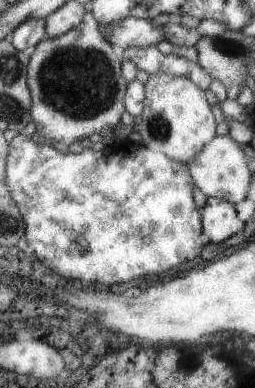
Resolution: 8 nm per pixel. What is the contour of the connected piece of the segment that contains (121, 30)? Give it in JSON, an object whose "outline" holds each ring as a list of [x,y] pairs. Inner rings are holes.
{"outline":[[[126,17],[120,22],[112,22],[102,26],[103,38],[117,50],[126,47],[150,47],[166,40],[163,26],[151,26],[148,20]]]}

